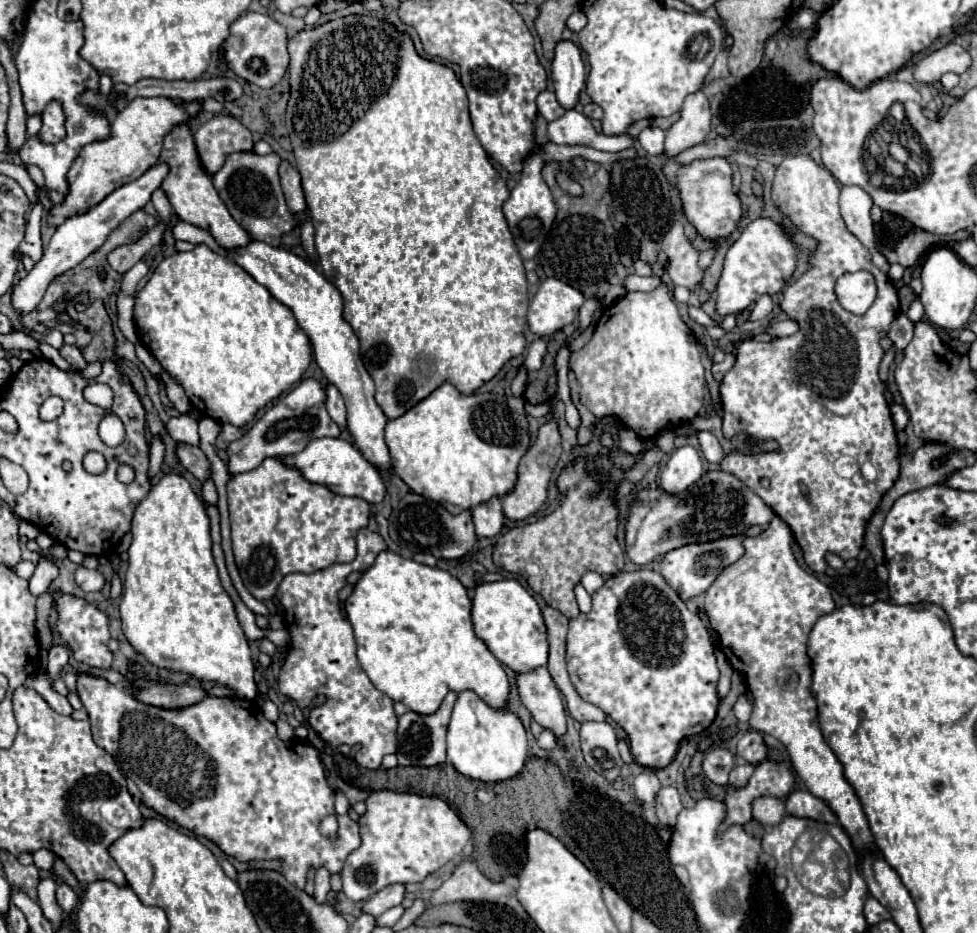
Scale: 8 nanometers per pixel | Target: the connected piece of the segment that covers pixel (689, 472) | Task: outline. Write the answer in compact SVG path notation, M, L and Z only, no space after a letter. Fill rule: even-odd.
M693 446L677 448L661 472L659 486L667 494L679 494L695 484L703 474L703 462Z

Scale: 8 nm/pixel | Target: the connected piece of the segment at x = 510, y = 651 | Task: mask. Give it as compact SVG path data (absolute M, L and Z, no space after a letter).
M517 580L477 584L473 594L471 618L475 634L487 644L493 656L513 672L529 672L537 666L547 664L549 644L539 604Z

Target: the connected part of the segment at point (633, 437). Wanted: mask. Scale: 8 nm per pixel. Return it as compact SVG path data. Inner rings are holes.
M623 426L619 430L621 448L631 454L638 454L643 450L643 440L631 429Z

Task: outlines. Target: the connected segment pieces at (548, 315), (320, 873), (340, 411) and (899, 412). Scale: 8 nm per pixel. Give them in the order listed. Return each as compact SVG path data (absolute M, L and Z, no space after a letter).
M559 278L543 280L527 312L531 332L537 336L551 336L575 322L583 300L585 296L577 288L571 288Z
M323 867L317 869L314 879L314 896L319 904L327 903L327 894L330 889L330 873Z
M327 384L327 412L331 416L331 420L345 430L347 428L347 414L345 414L345 404L341 394L337 392L337 388L333 384Z
M891 402L889 408L891 408L891 416L893 416L895 428L897 428L897 430L907 428L907 424L909 424L909 414L907 414L907 410L905 410L901 404L897 404L897 402Z

